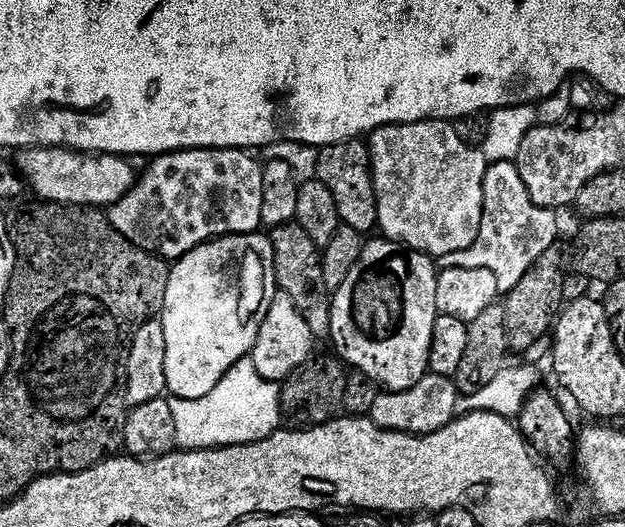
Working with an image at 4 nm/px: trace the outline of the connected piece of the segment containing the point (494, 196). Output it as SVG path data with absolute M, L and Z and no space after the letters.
M514 161L492 163L485 173L483 188L484 210L477 240L461 252L447 253L437 260L437 264L442 270L485 268L497 276L499 292L508 294L524 279L529 268L558 243L558 215L533 202Z

